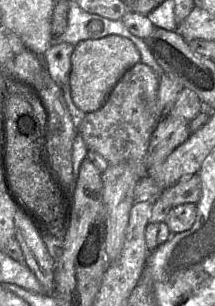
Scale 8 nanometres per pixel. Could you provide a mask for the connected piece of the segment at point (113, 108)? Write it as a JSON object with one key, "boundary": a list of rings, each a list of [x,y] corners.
{"boundary":[[[138,62],[127,69],[112,88],[105,103],[96,111],[85,112],[85,116],[77,123],[78,135],[82,137],[87,148],[102,155],[111,165],[127,161],[145,161],[152,133],[159,122],[159,83],[158,74],[147,64]]]}

